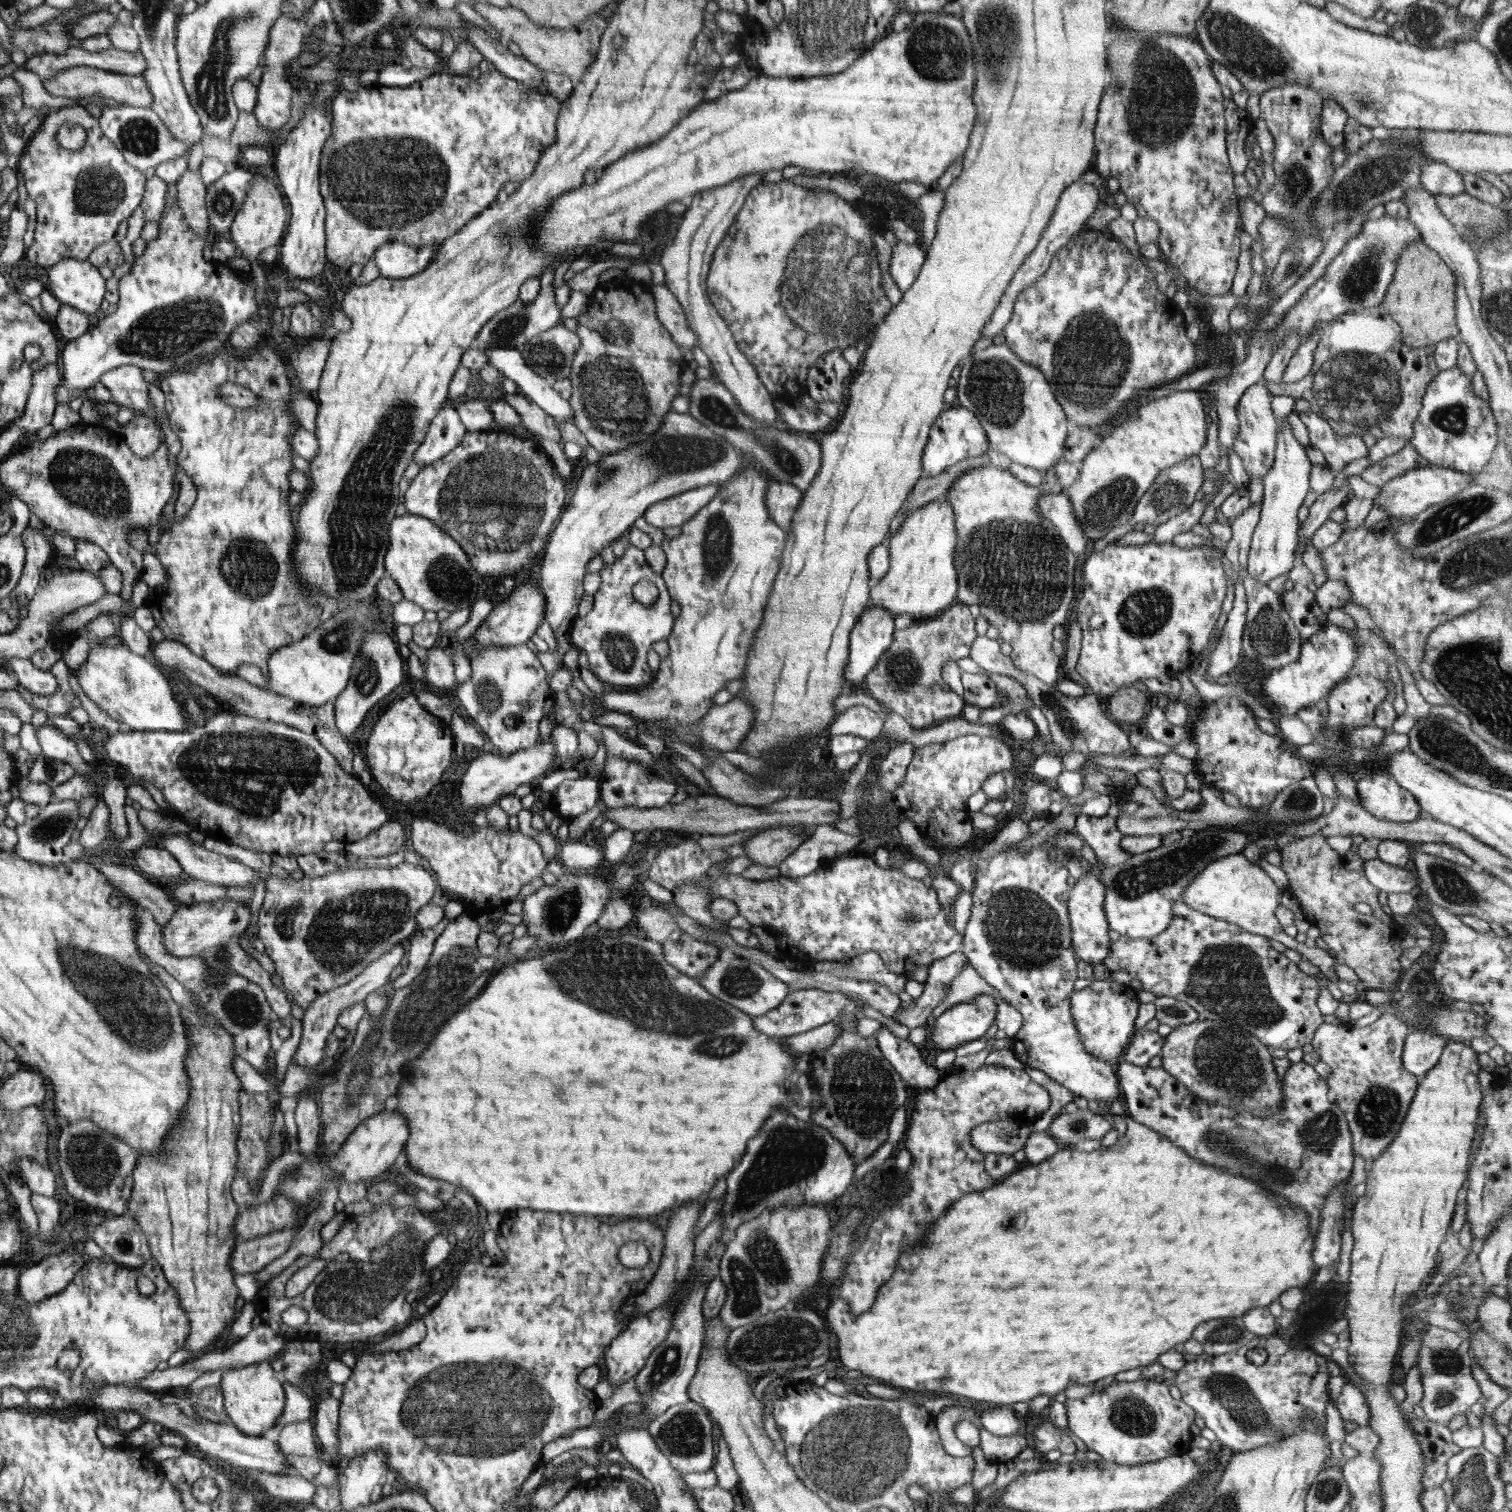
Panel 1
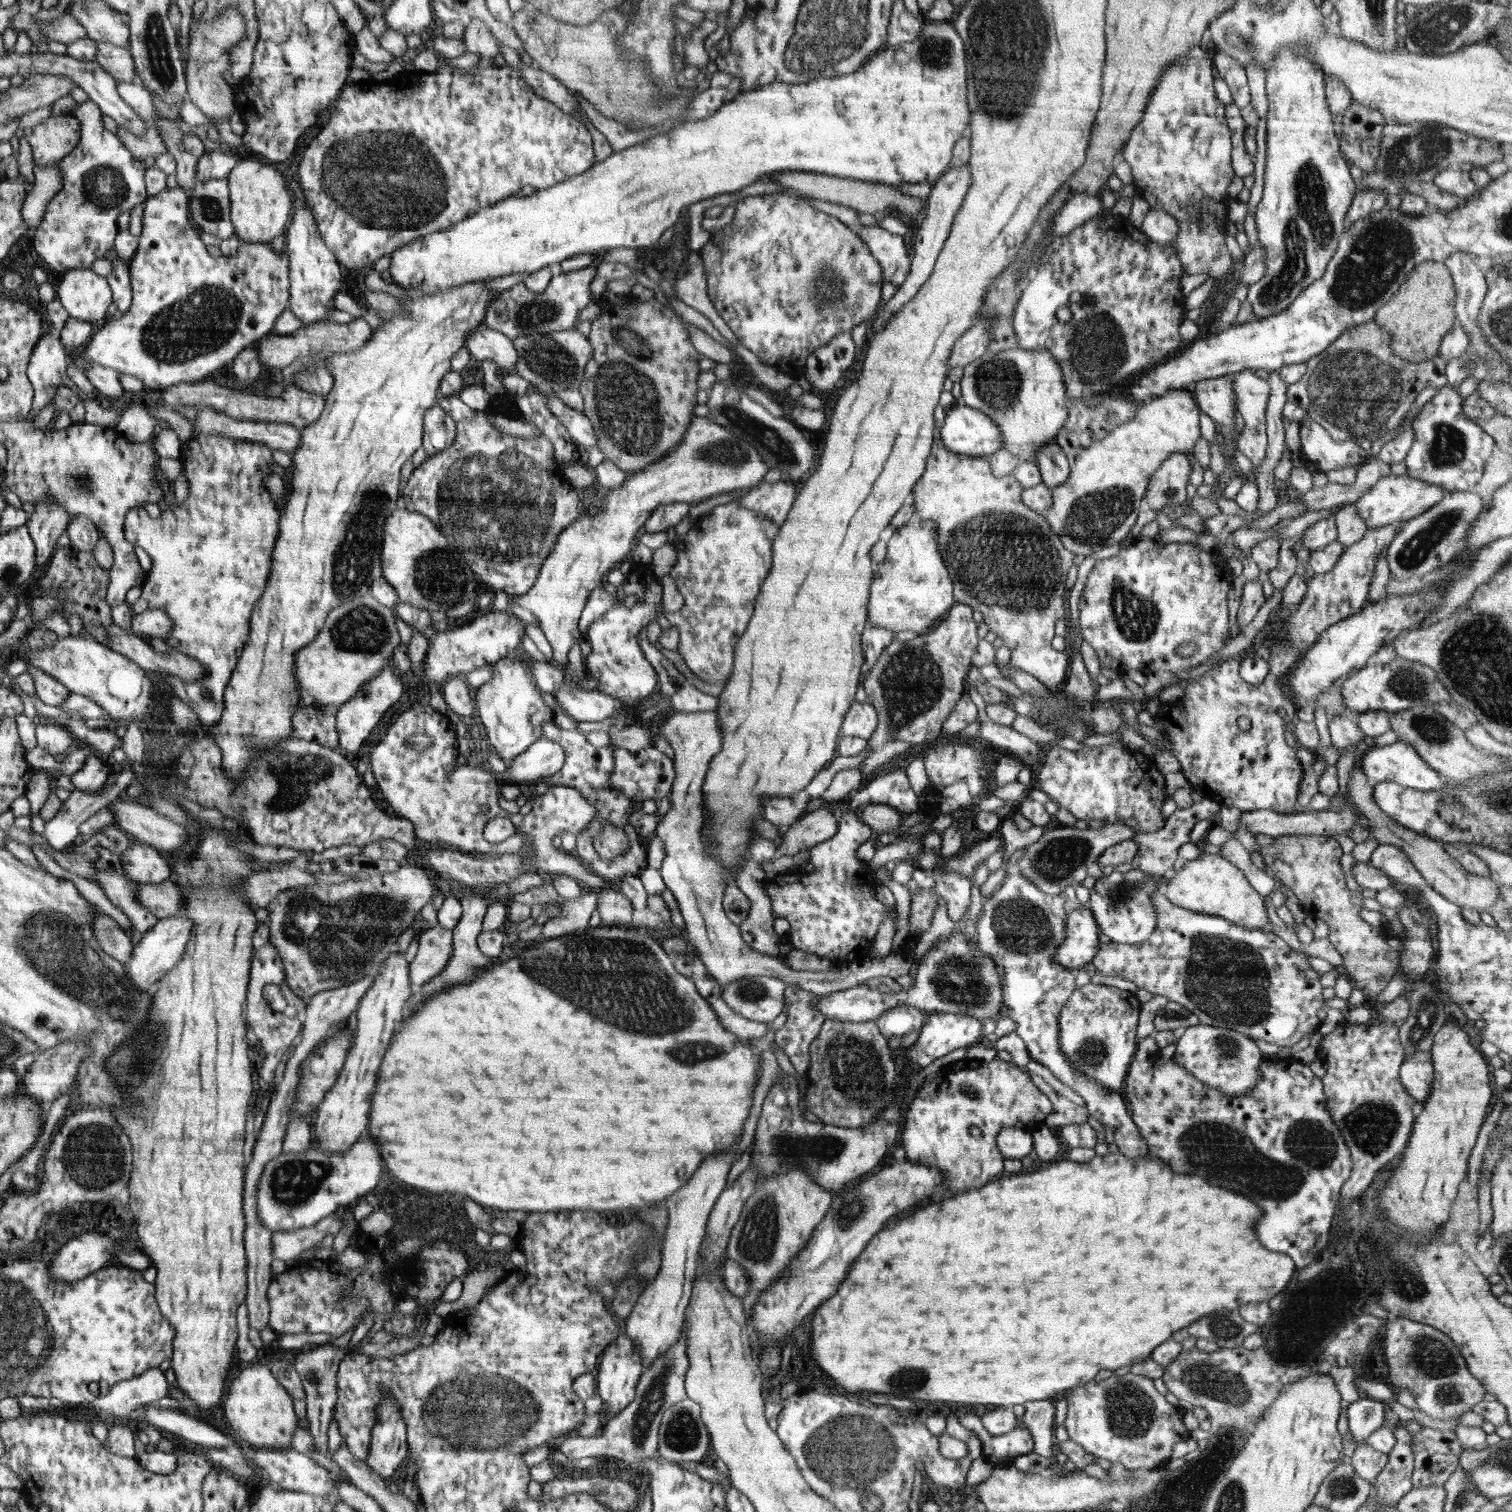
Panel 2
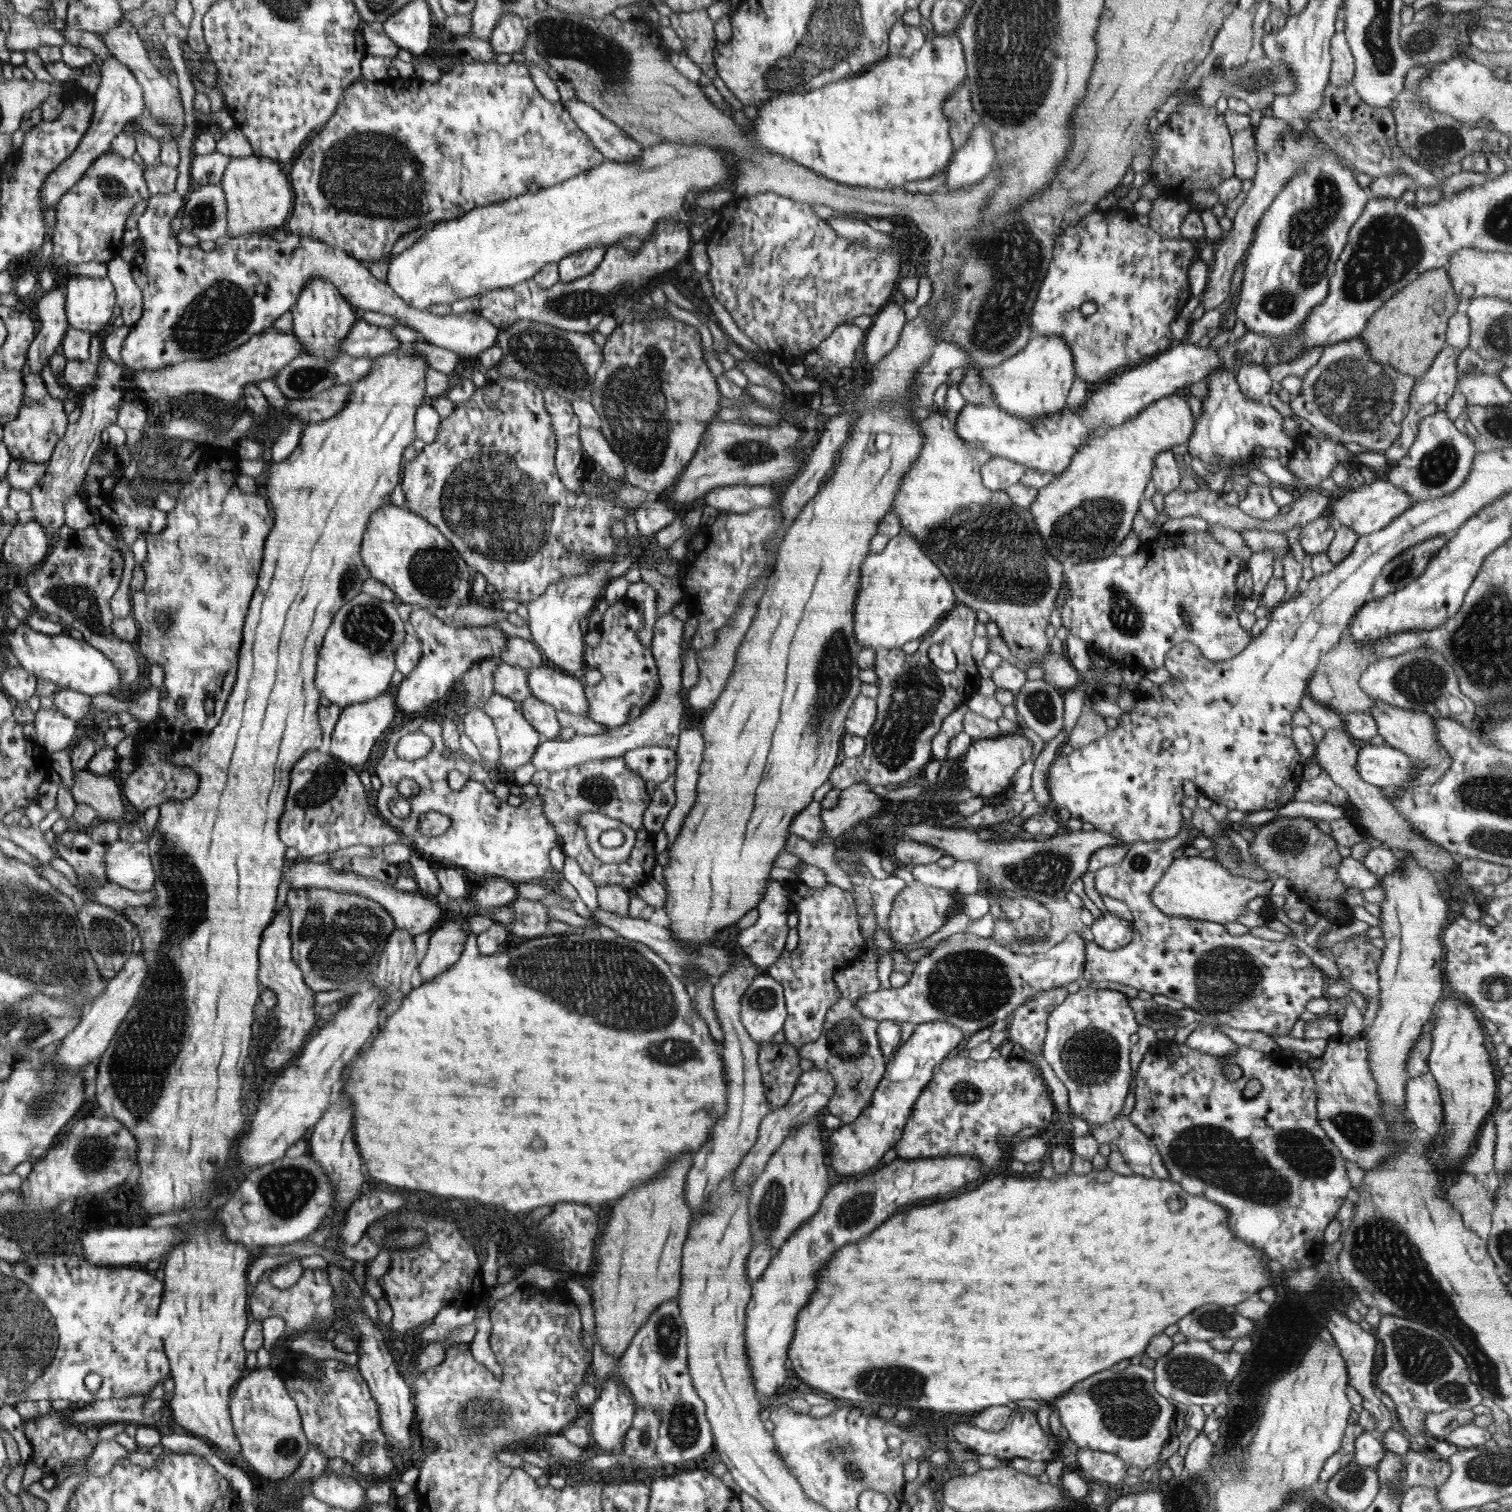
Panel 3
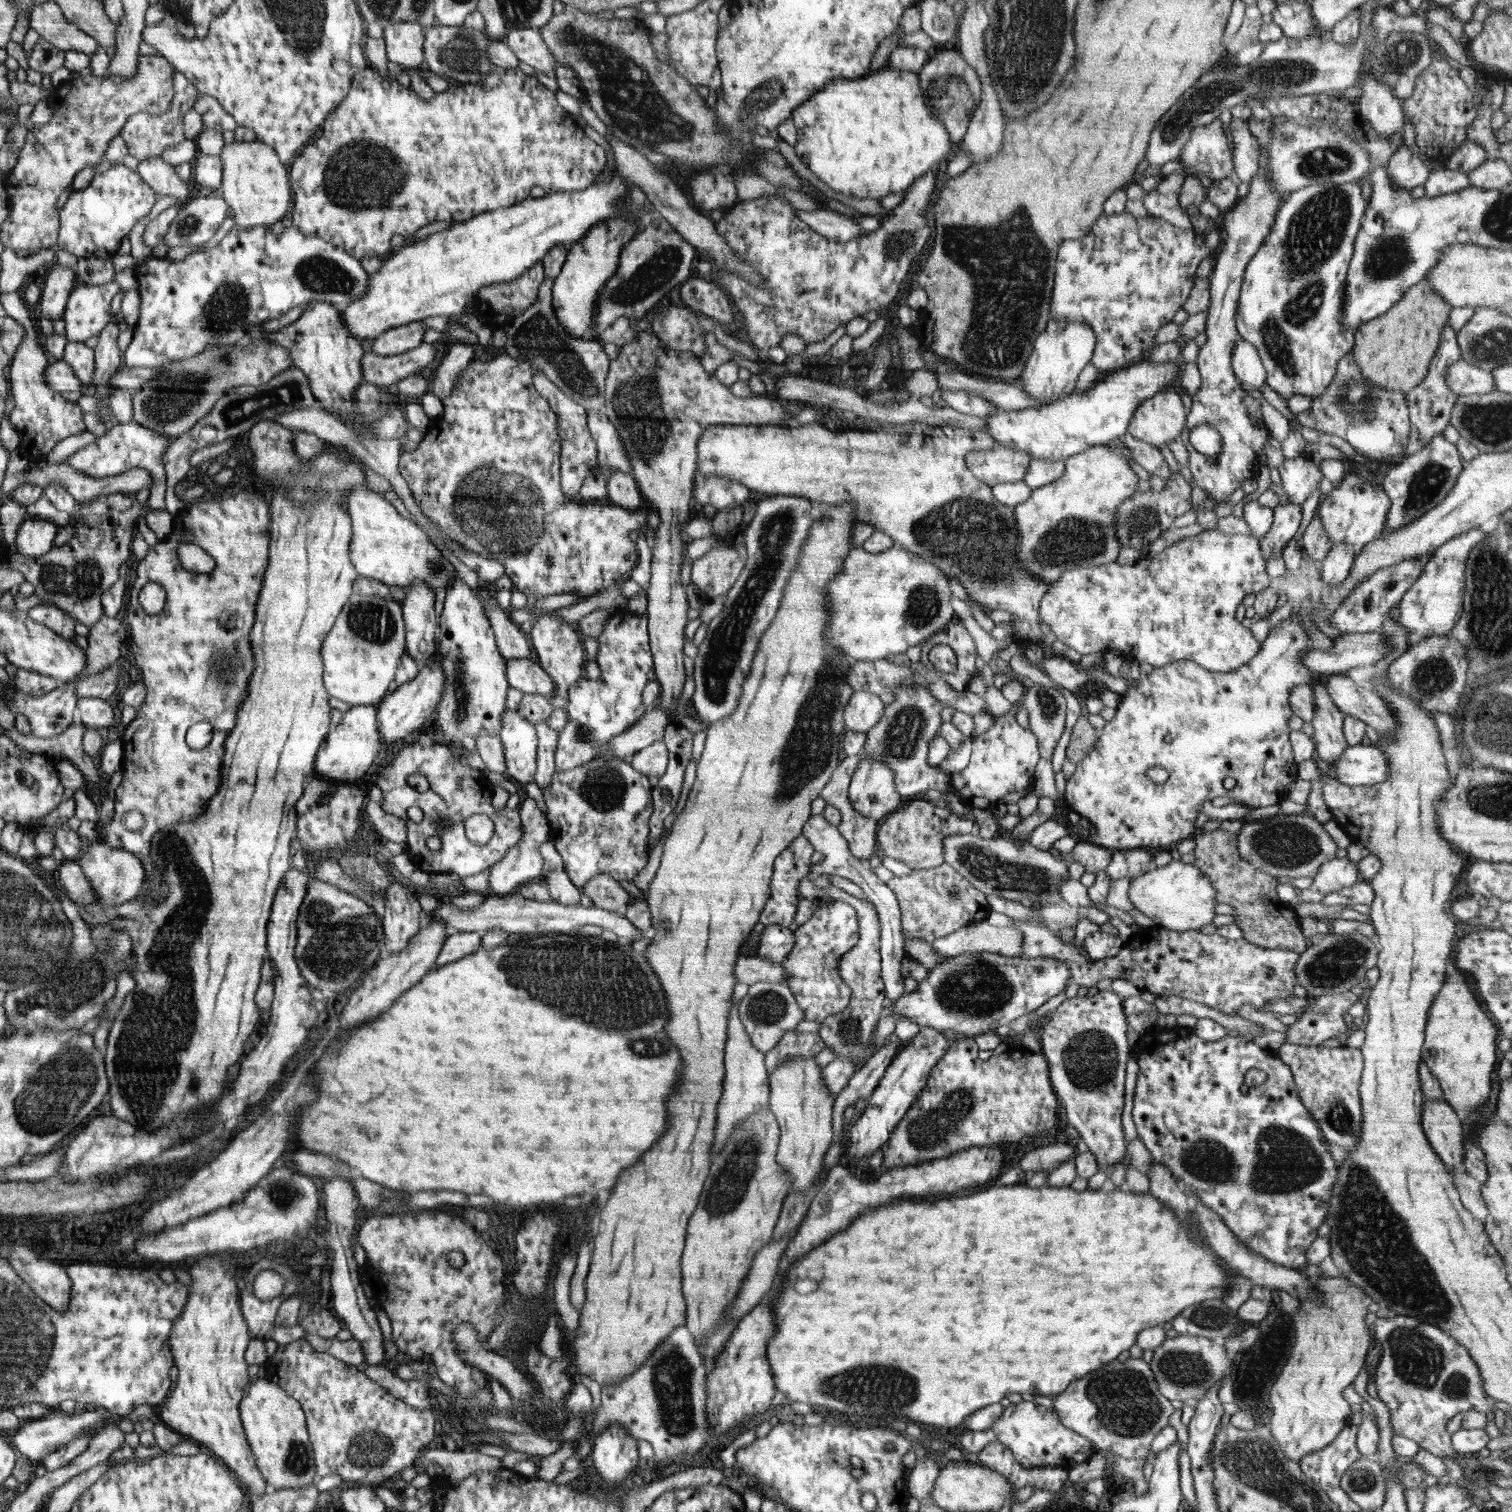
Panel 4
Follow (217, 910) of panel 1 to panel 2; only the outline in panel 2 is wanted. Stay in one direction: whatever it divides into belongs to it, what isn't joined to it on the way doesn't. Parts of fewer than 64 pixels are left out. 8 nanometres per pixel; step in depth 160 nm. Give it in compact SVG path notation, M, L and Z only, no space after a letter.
M182 912L160 919L140 942L134 943L131 961L125 964L129 980L139 989L148 991L153 989L156 983L170 969L174 968L183 958L187 942L190 940L193 924Z

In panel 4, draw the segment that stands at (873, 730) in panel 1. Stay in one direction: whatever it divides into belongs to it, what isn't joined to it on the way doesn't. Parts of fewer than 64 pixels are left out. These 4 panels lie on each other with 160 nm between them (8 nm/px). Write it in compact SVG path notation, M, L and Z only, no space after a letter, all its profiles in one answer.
M866 691L855 692L844 709L845 729L867 734L878 724L884 709L879 695Z

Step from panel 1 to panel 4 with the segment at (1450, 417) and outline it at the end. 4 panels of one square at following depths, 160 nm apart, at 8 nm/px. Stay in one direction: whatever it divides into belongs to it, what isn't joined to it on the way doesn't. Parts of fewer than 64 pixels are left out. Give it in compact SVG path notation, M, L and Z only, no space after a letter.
M1440 433L1434 435L1424 448L1405 456L1402 462L1390 468L1380 485L1391 500L1384 529L1380 536L1396 532L1398 528L1411 523L1415 518L1444 500L1462 472L1463 463L1457 444L1449 442L1443 433Z

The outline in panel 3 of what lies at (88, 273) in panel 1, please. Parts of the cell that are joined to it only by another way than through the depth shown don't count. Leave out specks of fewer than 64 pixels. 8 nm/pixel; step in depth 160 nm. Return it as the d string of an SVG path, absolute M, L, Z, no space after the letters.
M72 276L66 286L69 326L94 334L106 325L114 308L114 287L107 277Z

